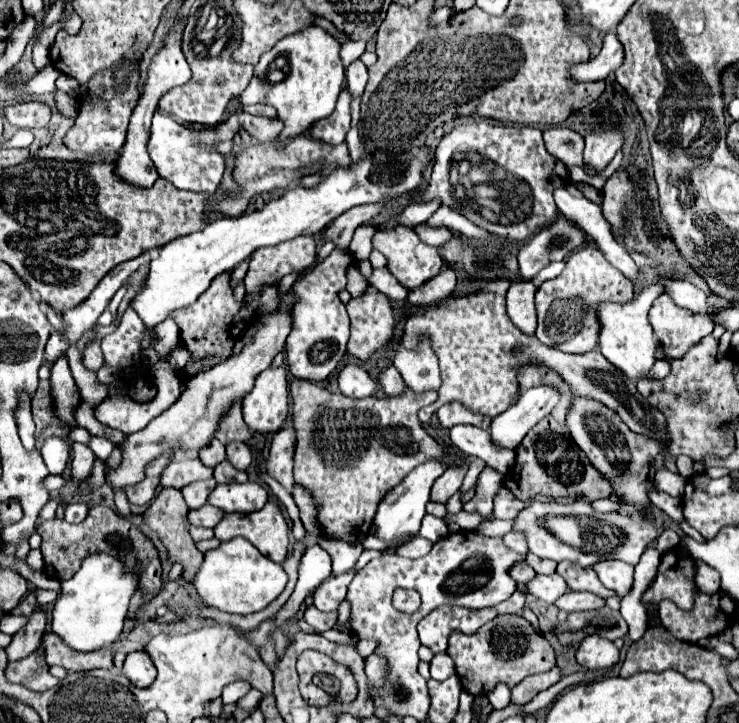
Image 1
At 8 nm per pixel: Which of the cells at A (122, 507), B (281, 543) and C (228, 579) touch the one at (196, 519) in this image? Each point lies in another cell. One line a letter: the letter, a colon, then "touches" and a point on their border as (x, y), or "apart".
A: apart
B: touches (219, 520)
C: apart

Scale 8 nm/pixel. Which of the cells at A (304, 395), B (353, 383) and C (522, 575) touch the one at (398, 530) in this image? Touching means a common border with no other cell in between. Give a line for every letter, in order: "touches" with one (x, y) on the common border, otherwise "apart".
A: touches (400, 483)
B: apart
C: apart

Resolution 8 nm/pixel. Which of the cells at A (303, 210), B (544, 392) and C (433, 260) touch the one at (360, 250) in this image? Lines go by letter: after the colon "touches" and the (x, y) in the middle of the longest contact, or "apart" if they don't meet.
A: apart
B: apart
C: touches (372, 239)

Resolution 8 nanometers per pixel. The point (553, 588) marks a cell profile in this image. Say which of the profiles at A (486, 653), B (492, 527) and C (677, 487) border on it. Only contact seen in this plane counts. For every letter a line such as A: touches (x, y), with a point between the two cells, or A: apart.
A: apart
B: apart
C: apart

